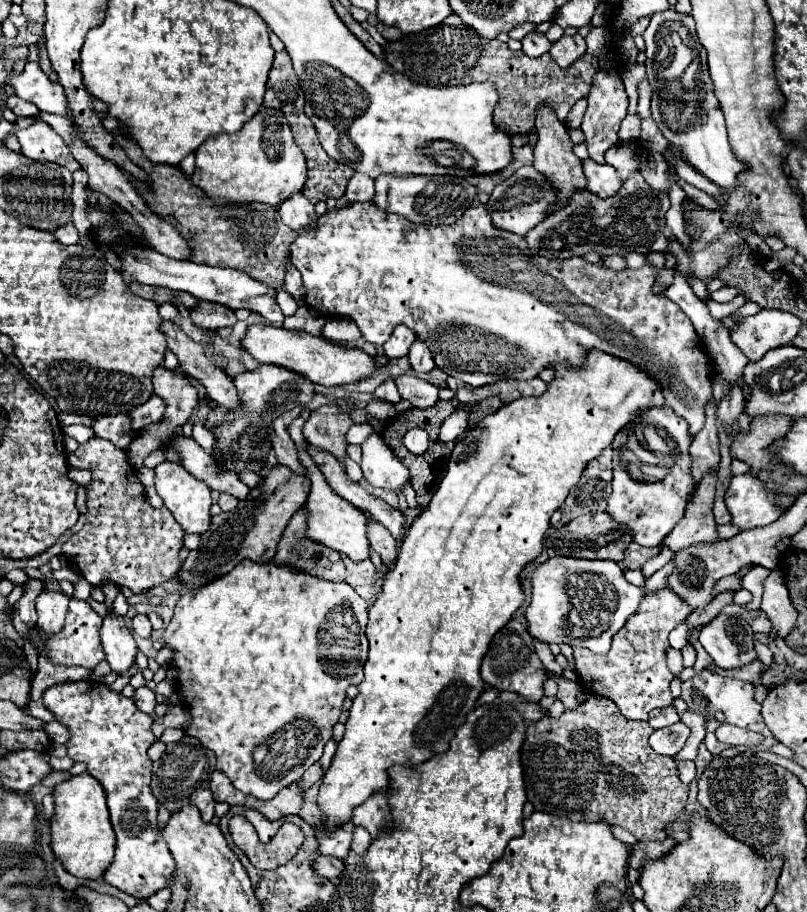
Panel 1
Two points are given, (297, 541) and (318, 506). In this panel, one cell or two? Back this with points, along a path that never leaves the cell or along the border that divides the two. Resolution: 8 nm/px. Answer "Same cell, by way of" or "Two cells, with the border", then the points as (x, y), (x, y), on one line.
Two cells, with the border (305, 506), (309, 511), (307, 536), (311, 540), (316, 541), (316, 543), (326, 545), (326, 547), (335, 549), (341, 554)

